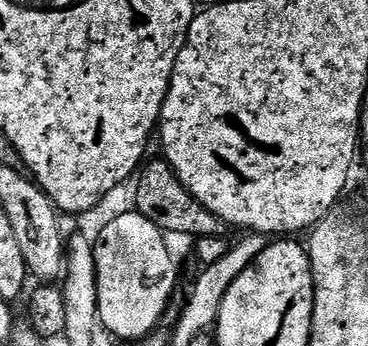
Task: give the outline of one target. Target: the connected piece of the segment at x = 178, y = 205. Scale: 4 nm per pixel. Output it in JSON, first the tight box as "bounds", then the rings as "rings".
{"bounds":[136,158,226,240],"rings":[[[163,158],[153,163],[145,162],[138,175],[138,205],[136,210],[142,217],[154,221],[160,231],[172,235],[192,235],[193,240],[214,239],[225,234],[226,225],[210,209],[203,207],[182,185],[174,169]]]}

